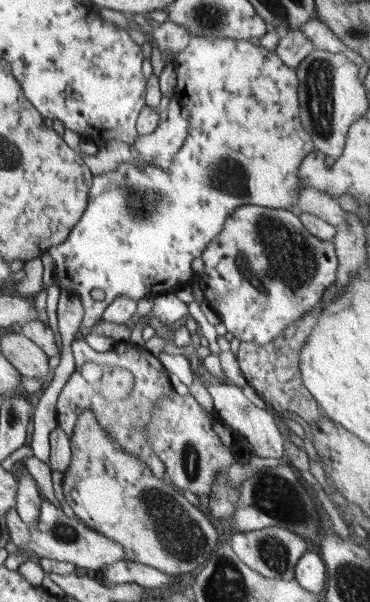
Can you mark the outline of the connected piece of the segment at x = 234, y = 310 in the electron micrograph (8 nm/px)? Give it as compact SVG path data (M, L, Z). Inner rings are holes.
M242 205L223 224L221 233L207 244L202 254L204 272L197 275L204 301L226 326L228 337L258 345L269 344L322 301L338 276L338 257L334 243L315 237L297 214L286 209Z

